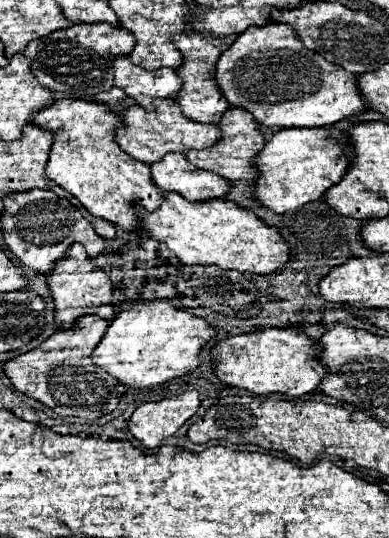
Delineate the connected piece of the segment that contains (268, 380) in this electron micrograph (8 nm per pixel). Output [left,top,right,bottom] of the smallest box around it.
[212,328,328,398]

